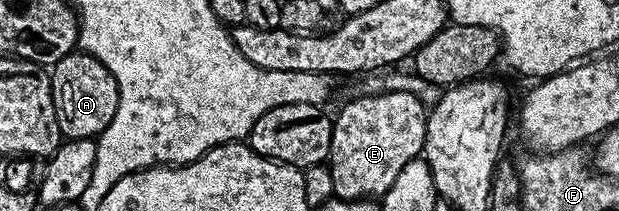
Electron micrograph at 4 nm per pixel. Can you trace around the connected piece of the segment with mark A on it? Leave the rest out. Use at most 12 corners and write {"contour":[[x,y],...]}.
{"contour":[[91,53],[50,70],[65,140],[97,139],[118,84]]}

